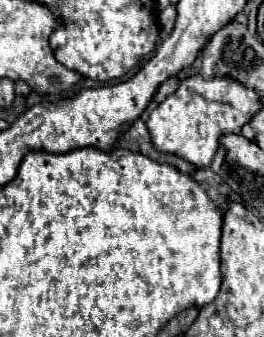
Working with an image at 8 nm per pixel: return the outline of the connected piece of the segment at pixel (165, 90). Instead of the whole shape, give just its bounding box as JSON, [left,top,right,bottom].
[154,78,178,104]

